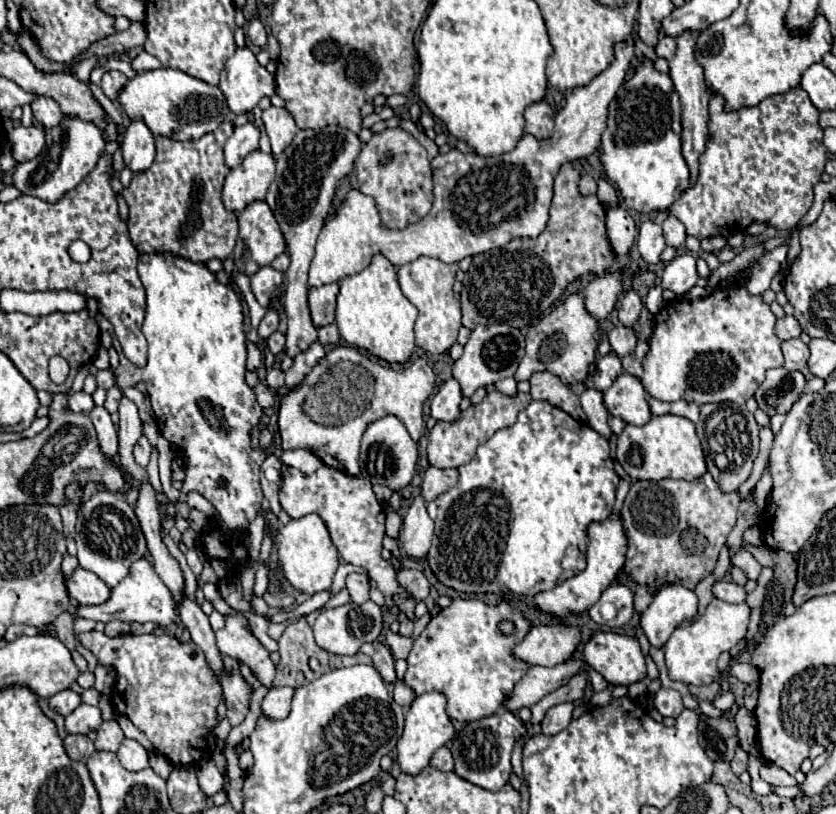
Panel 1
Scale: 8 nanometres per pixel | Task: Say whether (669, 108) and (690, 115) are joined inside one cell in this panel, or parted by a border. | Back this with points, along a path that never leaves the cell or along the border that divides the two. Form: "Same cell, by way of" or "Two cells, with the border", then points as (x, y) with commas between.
Two cells, with the border (668, 74), (672, 80), (675, 92), (679, 95), (681, 105), (682, 155), (689, 167), (690, 187)

